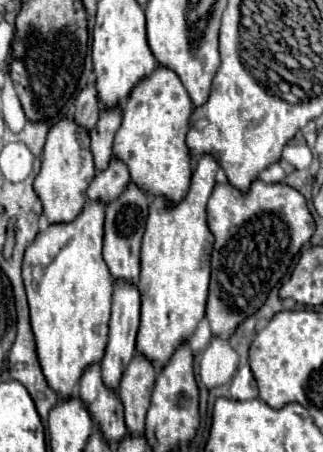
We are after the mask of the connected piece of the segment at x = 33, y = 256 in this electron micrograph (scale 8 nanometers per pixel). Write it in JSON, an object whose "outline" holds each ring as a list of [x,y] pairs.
{"outline":[[[88,201],[72,223],[50,225],[24,255],[24,263],[32,269],[32,273],[22,273],[22,279],[36,337],[36,355],[48,387],[62,399],[74,395],[84,369],[100,363],[106,349],[114,279],[102,259],[102,227],[104,205]]]}

